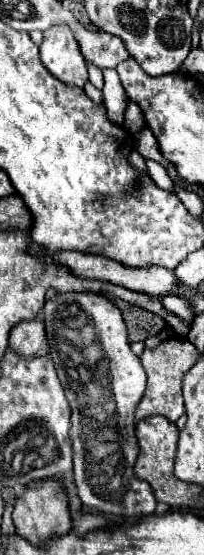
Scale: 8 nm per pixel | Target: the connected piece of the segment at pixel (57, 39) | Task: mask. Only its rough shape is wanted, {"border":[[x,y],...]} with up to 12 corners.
{"border":[[68,27],[44,31],[40,59],[62,83],[84,87],[86,61]]}

